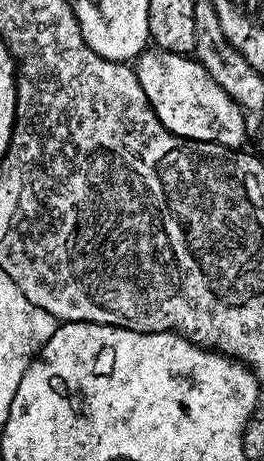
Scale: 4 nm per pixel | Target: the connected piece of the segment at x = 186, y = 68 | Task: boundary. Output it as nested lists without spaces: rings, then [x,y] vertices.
[[[154,46],[132,64],[136,78],[160,122],[169,132],[184,139],[216,143],[222,147],[241,149],[246,140],[247,113],[204,70],[197,58],[163,52]]]

